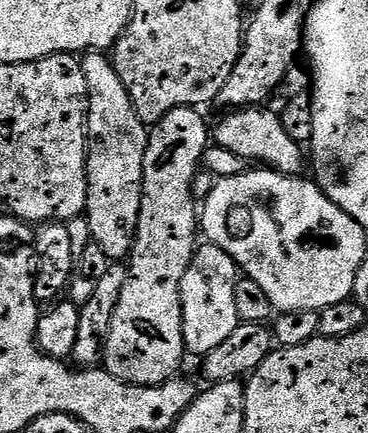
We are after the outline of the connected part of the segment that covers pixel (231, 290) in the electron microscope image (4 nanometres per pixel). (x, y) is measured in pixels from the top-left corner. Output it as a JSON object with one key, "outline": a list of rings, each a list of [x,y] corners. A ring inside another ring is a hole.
{"outline":[[[212,244],[198,245],[181,285],[181,319],[183,340],[190,355],[204,356],[211,348],[219,348],[241,321],[235,312],[235,284],[239,267],[233,257]]]}

